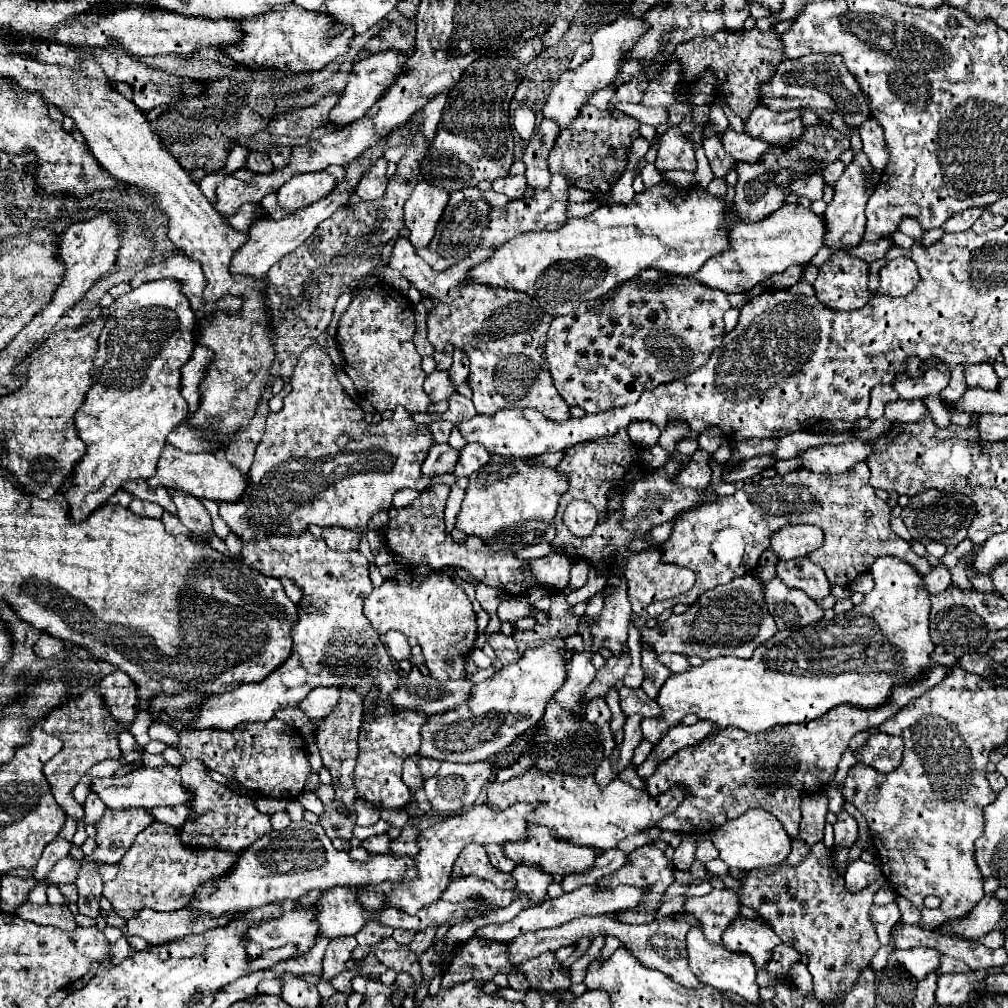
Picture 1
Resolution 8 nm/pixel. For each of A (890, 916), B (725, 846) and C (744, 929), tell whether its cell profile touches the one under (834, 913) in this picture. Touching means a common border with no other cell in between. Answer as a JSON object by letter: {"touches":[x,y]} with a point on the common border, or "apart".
{"A":{"touches":[873,925]},"B":{"touches":[766,867]},"C":{"touches":[772,928]}}

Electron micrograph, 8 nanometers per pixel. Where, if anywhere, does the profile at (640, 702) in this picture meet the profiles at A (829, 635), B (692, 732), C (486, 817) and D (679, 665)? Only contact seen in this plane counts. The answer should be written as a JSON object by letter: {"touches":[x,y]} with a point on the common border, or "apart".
{"A":{"touches":[659,710]},"B":"apart","C":"apart","D":"apart"}

